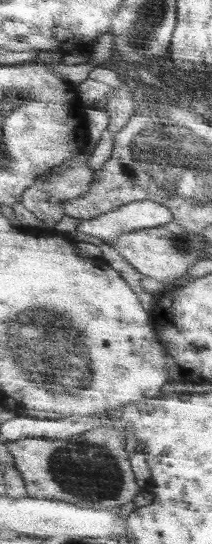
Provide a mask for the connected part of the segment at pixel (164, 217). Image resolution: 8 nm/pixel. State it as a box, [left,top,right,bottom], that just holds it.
[78,199,174,244]

